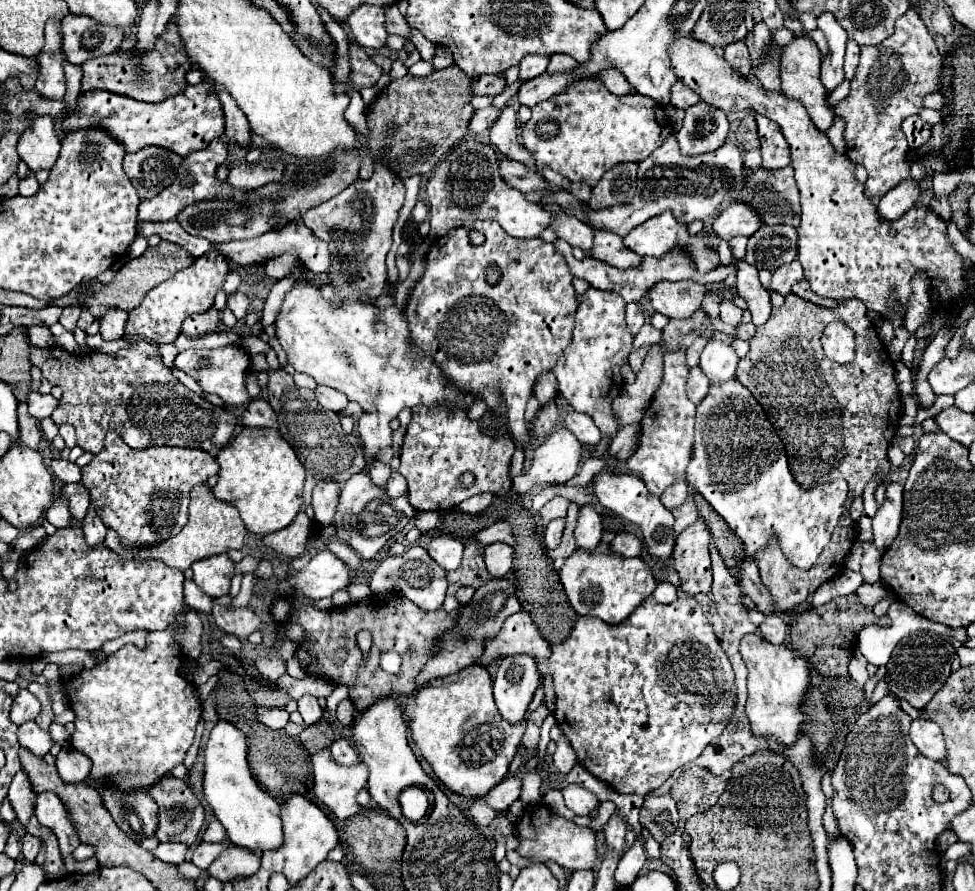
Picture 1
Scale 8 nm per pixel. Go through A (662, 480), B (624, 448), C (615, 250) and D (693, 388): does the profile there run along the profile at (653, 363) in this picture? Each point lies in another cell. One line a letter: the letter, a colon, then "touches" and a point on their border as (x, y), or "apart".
A: touches (658, 386)
B: touches (629, 423)
C: apart
D: apart

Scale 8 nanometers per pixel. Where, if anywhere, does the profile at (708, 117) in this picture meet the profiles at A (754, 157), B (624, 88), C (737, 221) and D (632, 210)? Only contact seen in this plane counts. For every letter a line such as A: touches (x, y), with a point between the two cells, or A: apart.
A: apart
B: apart
C: apart
D: touches (694, 155)

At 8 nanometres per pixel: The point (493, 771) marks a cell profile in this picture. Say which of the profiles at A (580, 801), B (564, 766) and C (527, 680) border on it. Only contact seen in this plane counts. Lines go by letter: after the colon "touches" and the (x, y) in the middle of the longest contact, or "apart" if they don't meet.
A: apart
B: apart
C: touches (498, 708)

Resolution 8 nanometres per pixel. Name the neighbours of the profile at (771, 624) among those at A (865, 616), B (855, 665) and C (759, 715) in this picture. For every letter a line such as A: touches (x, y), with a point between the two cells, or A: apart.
A: touches (788, 633)
B: apart
C: touches (770, 641)

